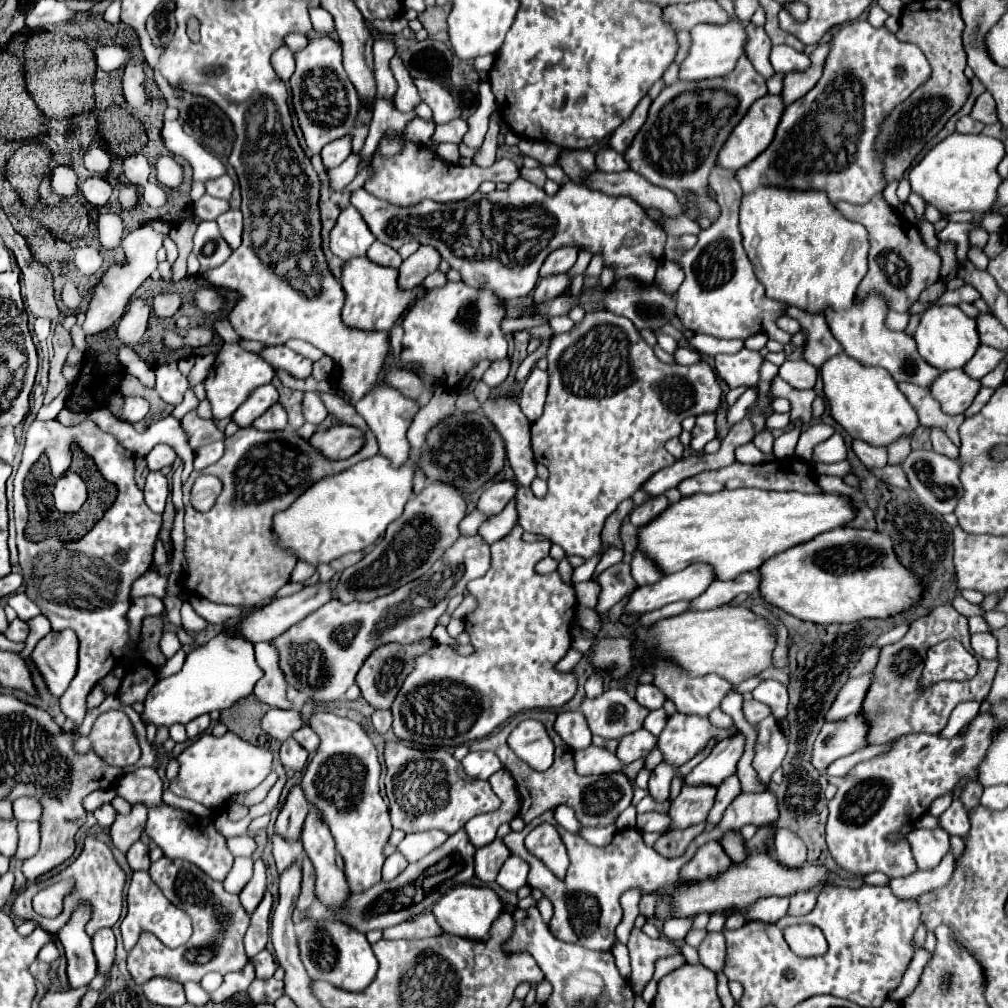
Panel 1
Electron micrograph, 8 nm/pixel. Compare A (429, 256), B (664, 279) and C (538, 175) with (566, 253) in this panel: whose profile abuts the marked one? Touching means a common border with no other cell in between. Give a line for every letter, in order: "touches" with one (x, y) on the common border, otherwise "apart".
A: apart
B: apart
C: apart

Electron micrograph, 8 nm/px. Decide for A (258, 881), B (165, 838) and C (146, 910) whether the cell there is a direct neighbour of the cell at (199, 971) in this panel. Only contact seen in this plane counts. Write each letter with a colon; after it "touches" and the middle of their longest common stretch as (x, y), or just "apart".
A: touches (242, 906)
B: touches (196, 867)
C: touches (174, 905)

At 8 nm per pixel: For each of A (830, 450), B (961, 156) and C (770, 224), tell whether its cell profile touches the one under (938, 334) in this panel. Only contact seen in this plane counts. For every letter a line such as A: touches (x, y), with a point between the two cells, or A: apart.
A: apart
B: apart
C: apart

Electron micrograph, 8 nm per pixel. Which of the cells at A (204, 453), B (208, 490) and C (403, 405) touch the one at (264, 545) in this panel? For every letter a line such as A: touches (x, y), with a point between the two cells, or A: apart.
A: touches (215, 461)
B: touches (215, 499)
C: touches (376, 443)

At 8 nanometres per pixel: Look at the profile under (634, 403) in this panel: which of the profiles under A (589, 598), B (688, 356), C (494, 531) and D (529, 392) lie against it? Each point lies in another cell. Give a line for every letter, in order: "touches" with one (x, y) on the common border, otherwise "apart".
A: touches (581, 581)
B: touches (689, 365)
C: touches (517, 510)
D: touches (545, 397)

